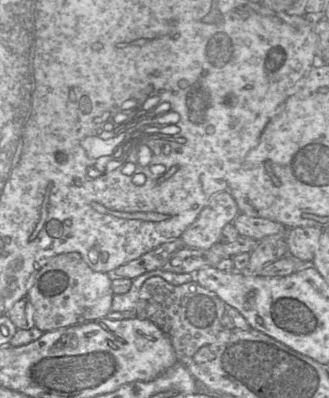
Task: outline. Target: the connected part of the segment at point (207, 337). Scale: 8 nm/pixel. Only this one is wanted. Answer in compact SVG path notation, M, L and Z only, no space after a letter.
M158 276L147 279L140 289L135 313L138 318L155 323L170 338L177 361L184 365L201 347L224 344L232 335L221 325L226 304L195 281L176 286Z

